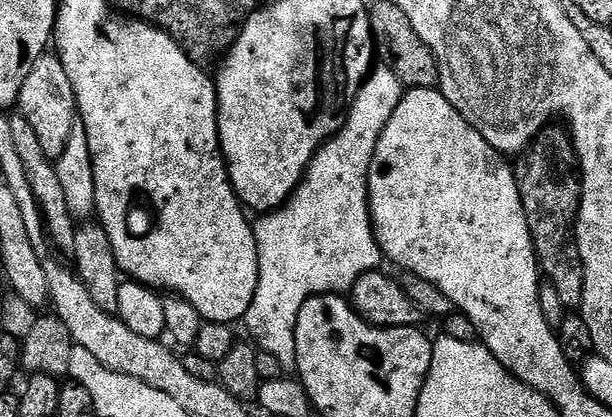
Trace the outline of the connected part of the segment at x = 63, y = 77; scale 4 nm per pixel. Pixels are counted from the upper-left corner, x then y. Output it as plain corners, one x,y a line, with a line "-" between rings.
58,53
42,54
37,64
33,64
25,84
21,84
17,110
25,116
25,120
29,120
33,132
37,132
37,141
41,143
45,156
52,160
59,158
61,152
65,152
65,140
69,140
69,132
73,132
73,124
77,120
77,107
73,84
69,84
65,64
61,64

